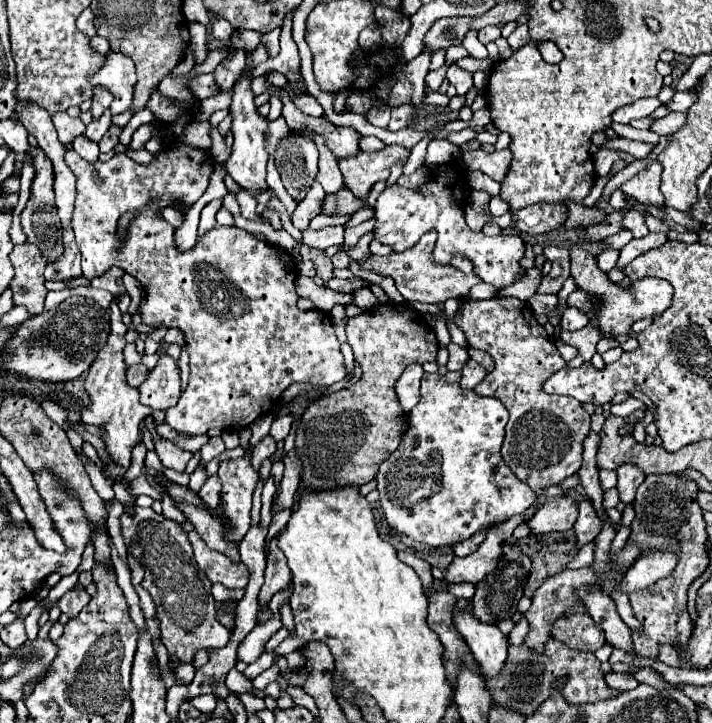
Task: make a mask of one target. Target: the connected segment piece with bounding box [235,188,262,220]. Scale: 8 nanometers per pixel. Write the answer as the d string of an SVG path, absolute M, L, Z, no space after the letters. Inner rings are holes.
M239 189L235 195L237 201L239 201L242 216L248 220L261 220L260 216L256 212L257 201L244 189Z

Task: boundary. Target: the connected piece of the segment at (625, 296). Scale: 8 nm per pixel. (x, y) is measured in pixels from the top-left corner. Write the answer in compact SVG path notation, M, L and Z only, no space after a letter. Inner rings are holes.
M569 244L567 246L571 252L571 278L575 280L577 288L587 292L593 302L597 302L597 312L585 312L585 316L589 318L589 322L593 322L593 318L597 318L599 322L599 332L601 338L605 340L615 340L621 336L627 336L631 332L633 322L647 318L647 316L657 316L661 312L665 312L671 304L673 298L673 286L667 280L661 278L641 278L629 284L629 288L625 288L621 282L613 282L605 272L599 270L597 266L597 256L587 250L585 244Z

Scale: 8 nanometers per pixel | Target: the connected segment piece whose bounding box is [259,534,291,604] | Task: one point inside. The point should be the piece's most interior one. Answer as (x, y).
(277, 575)

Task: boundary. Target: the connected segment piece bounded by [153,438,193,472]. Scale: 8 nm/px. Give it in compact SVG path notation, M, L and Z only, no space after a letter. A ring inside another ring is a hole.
M153 438L153 442L155 442L155 452L159 454L163 466L173 468L177 472L185 472L189 460L193 458L191 452L185 452L185 450L177 448L173 442L169 442L165 438Z

